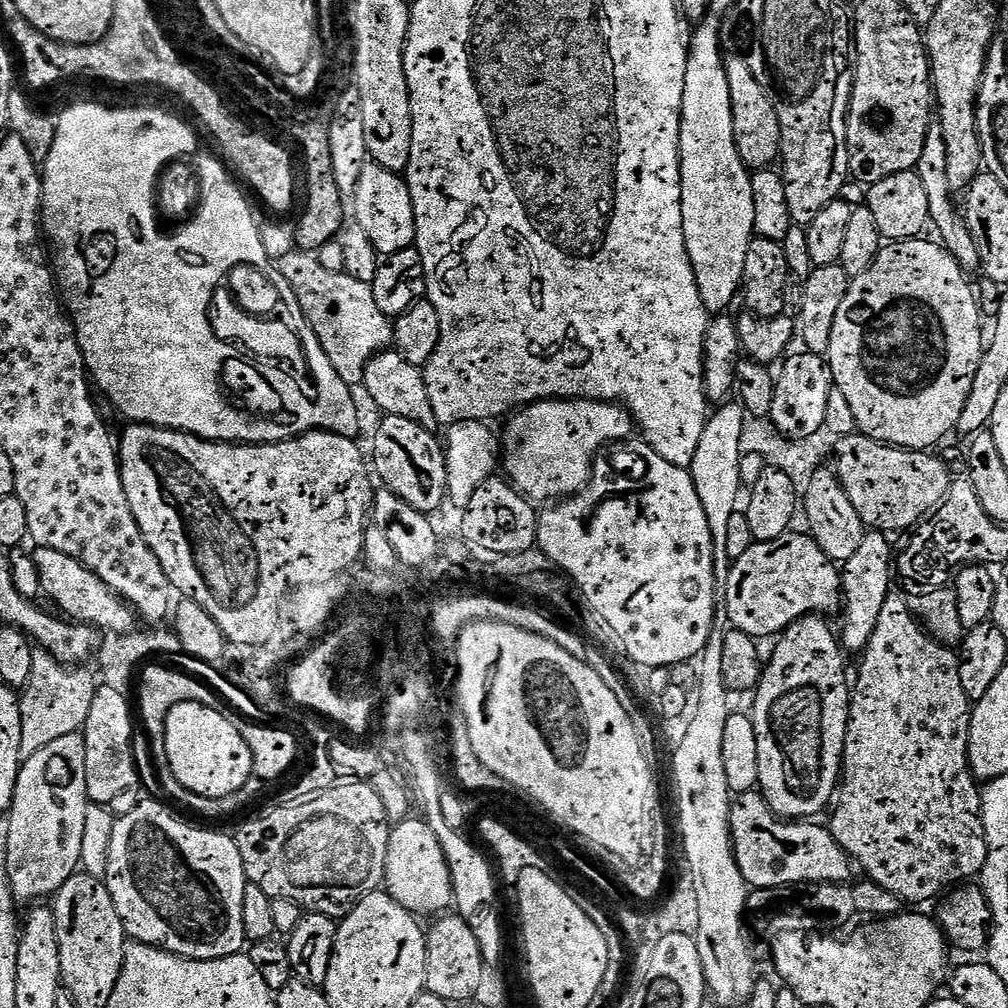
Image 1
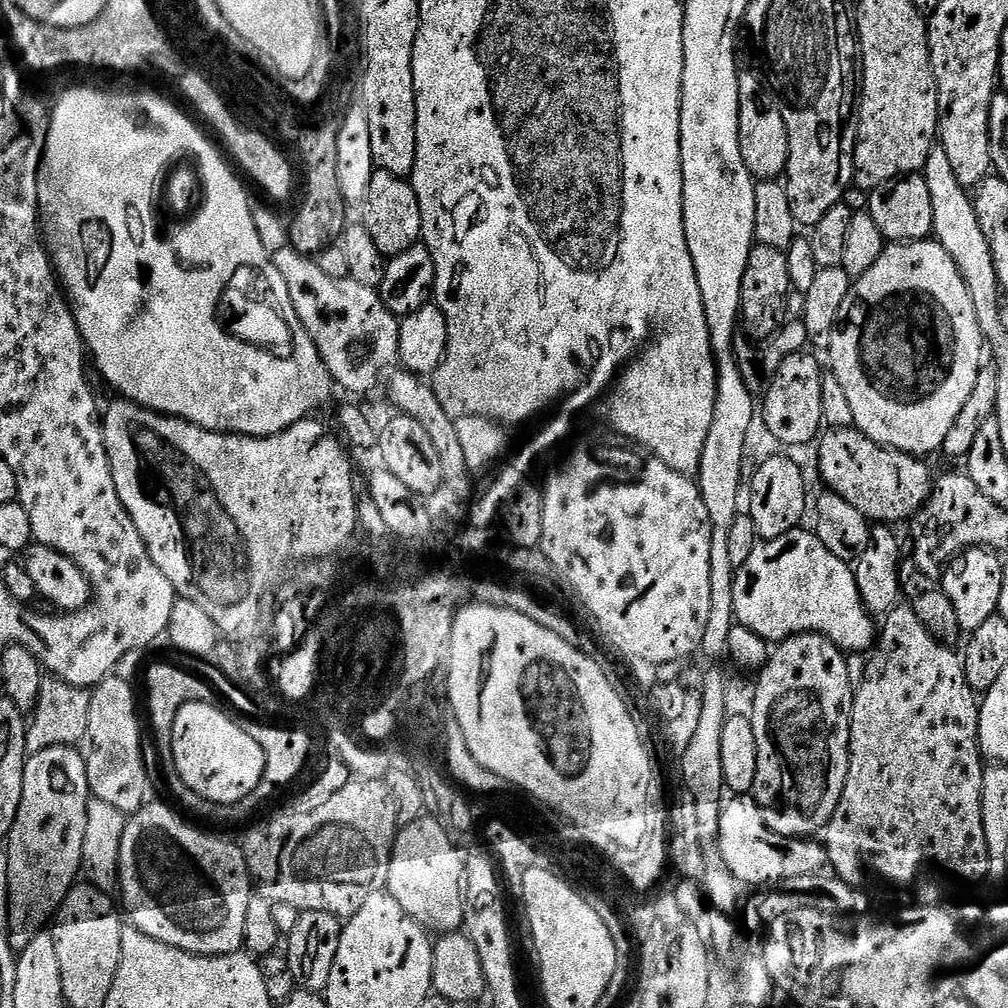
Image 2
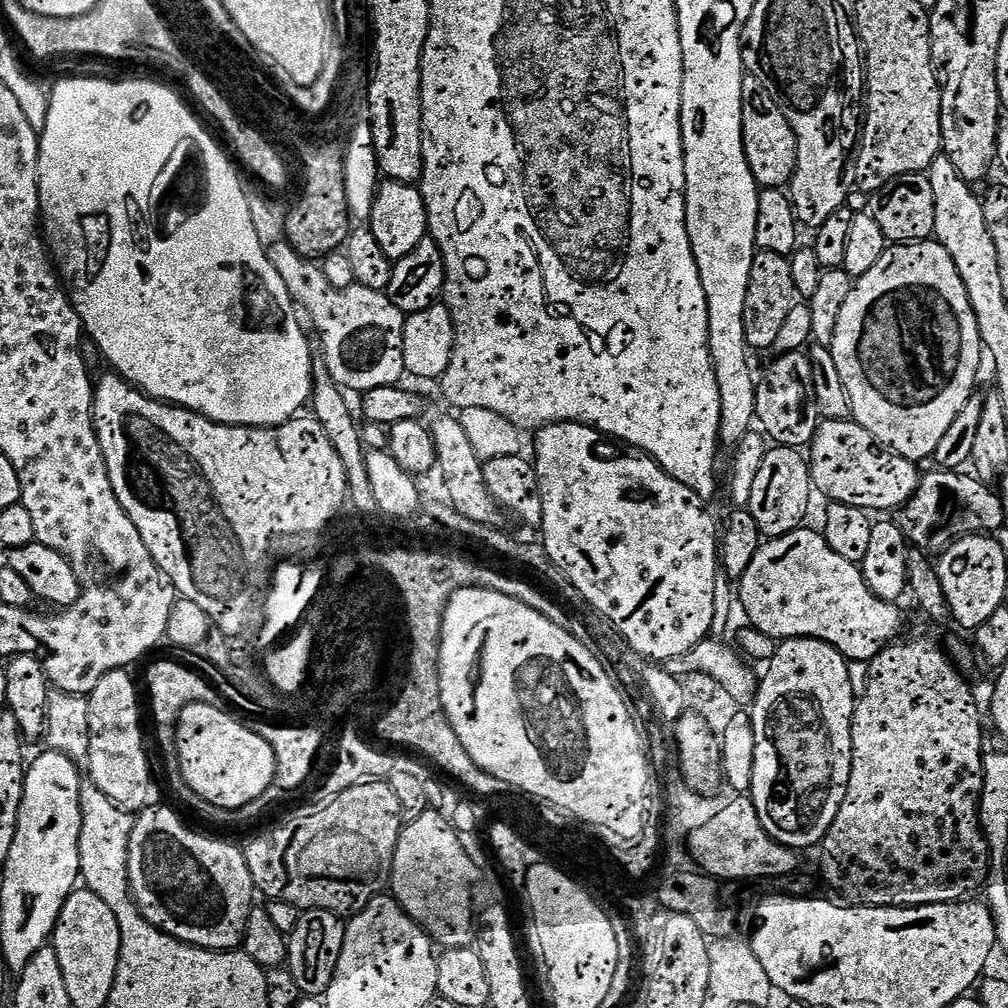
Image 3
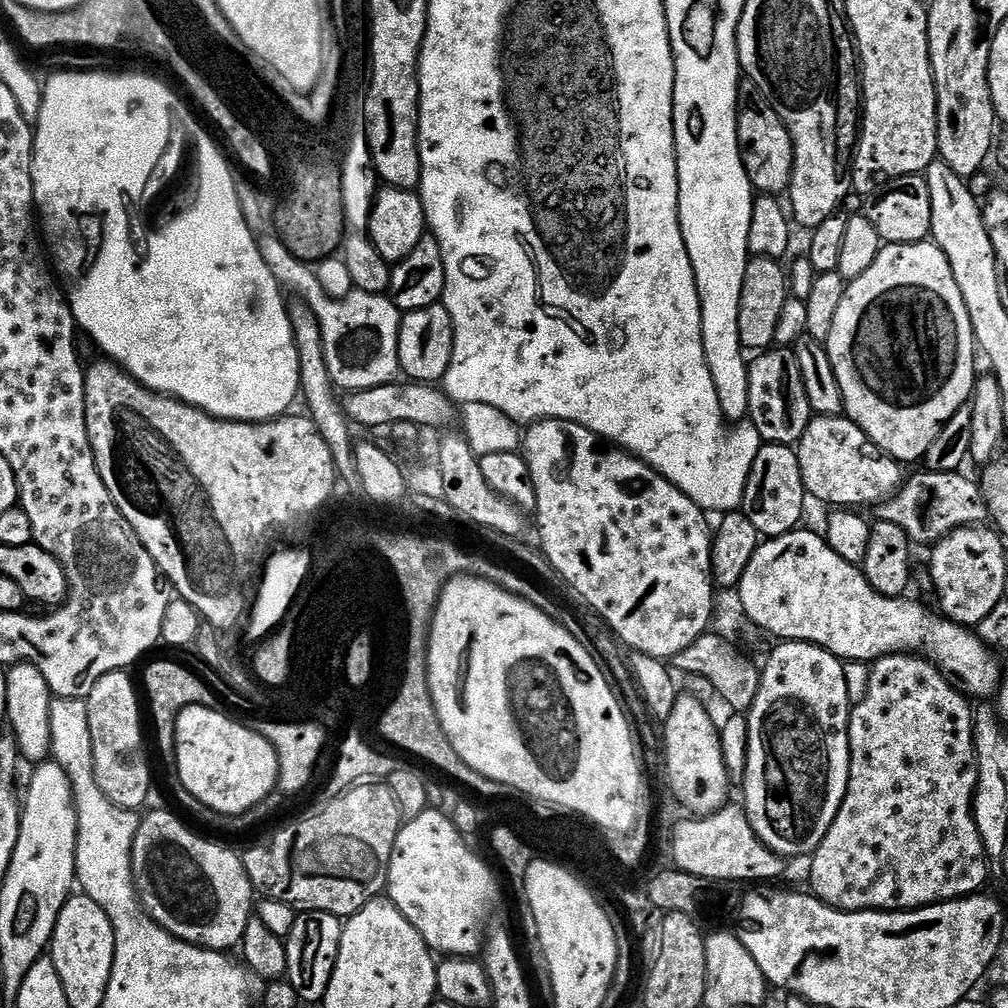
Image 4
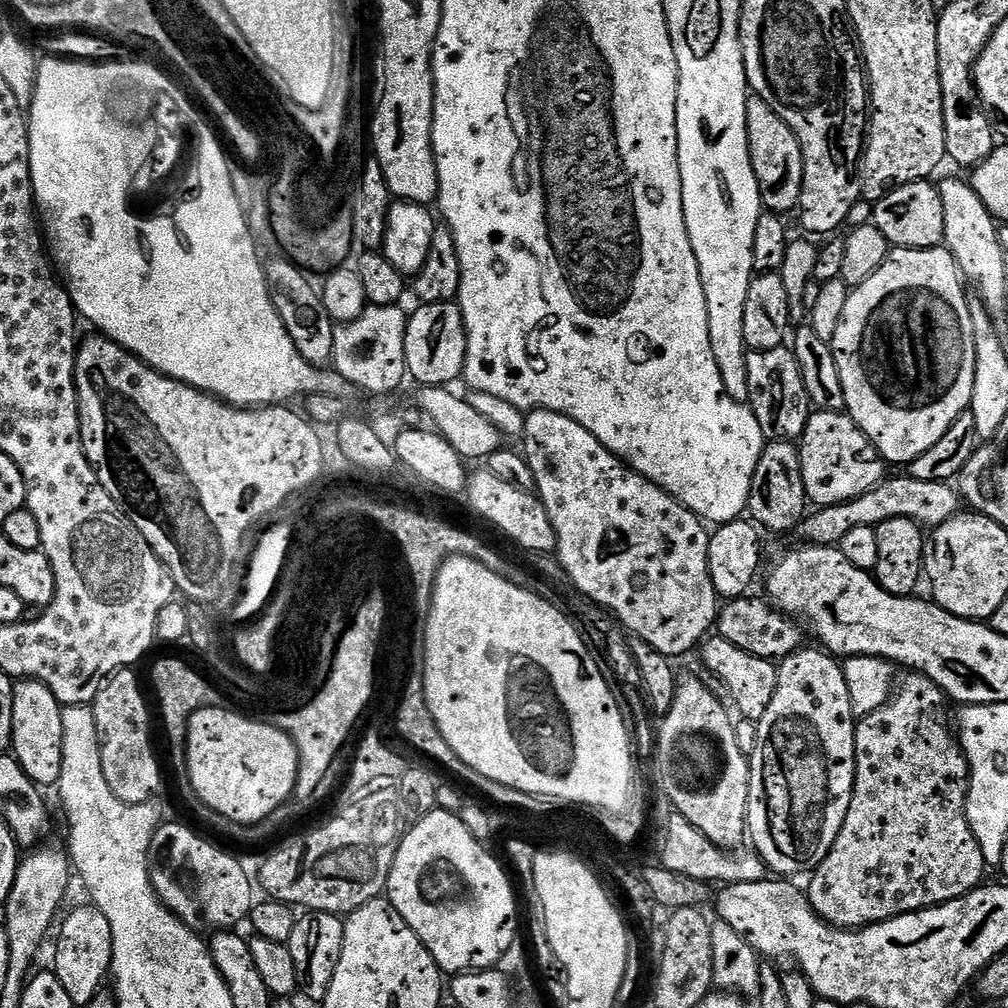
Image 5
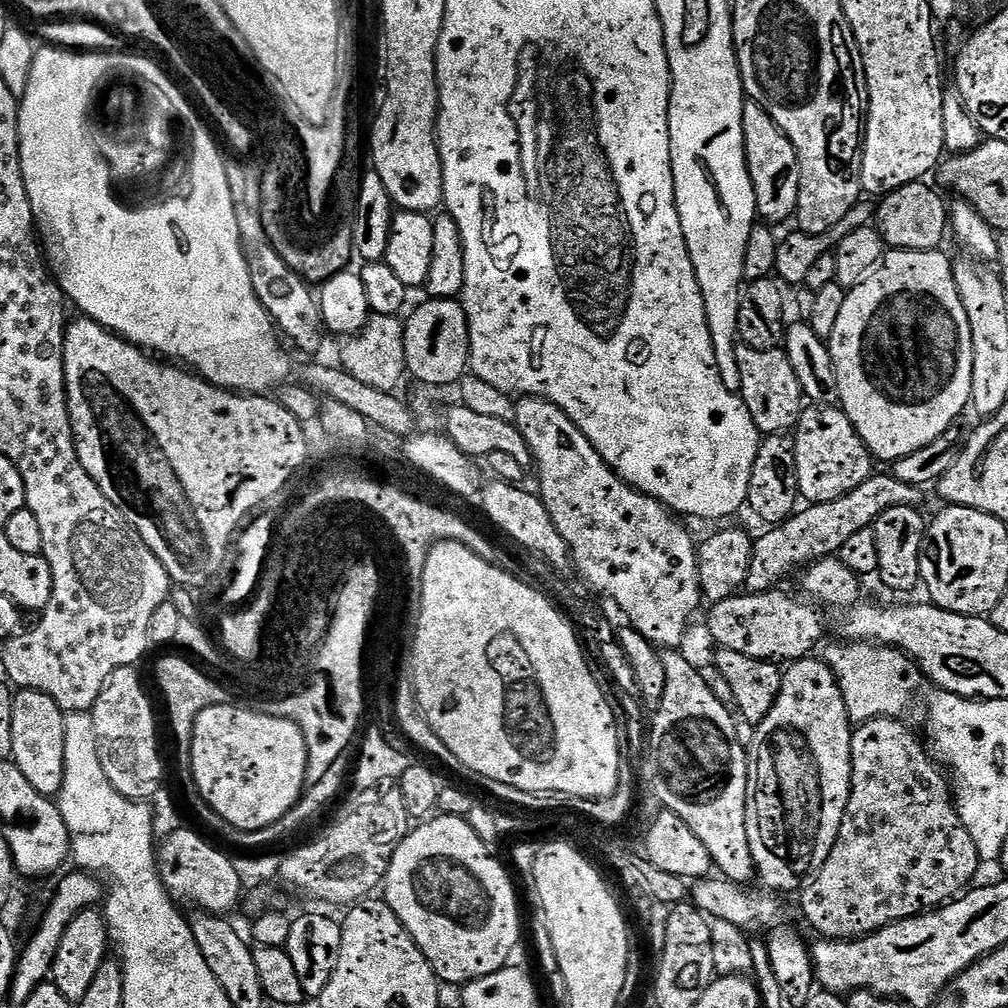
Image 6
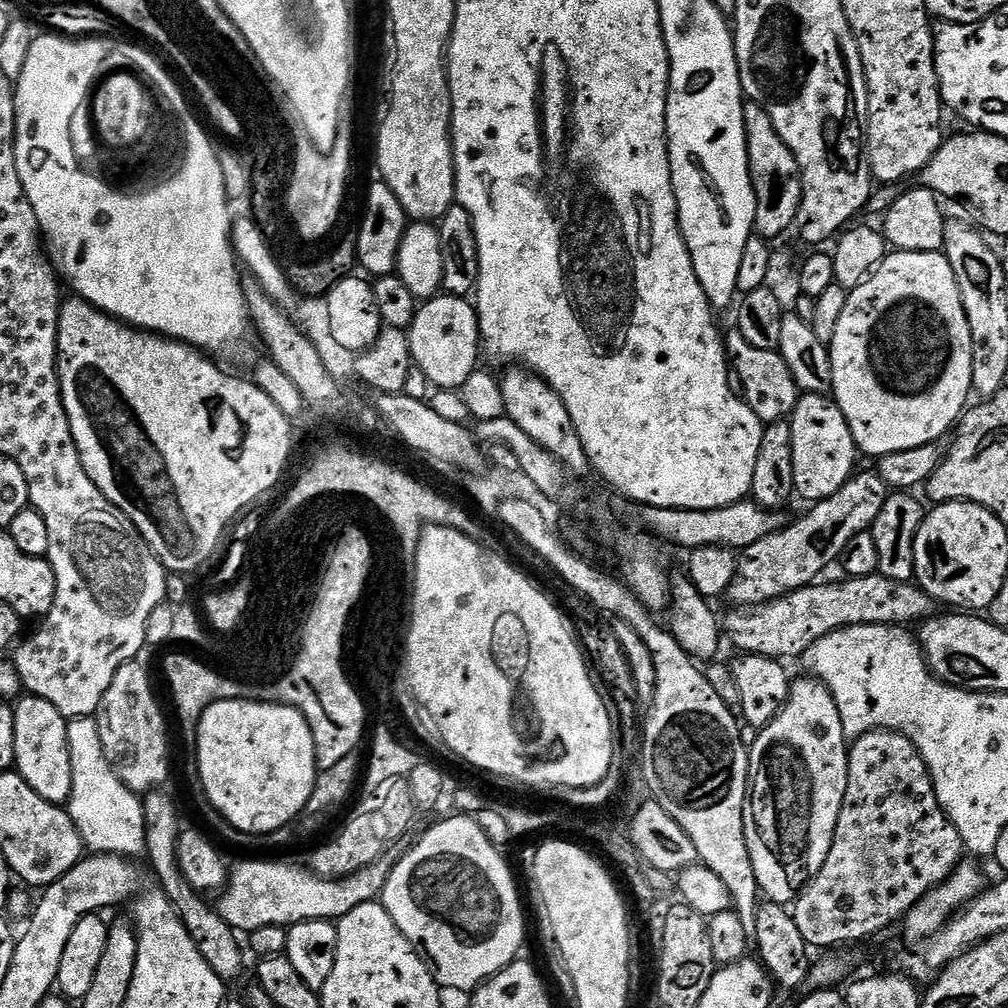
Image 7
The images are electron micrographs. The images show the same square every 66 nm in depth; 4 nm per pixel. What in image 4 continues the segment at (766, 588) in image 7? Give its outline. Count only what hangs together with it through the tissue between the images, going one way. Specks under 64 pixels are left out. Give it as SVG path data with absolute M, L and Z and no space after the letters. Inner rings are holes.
M921 470L903 481L902 487L887 502L879 505L879 519L889 520L902 530L906 530L909 540L917 545L935 545L956 528L972 526L977 523L976 511L981 511L982 504L977 493L968 485L964 474L954 472L929 472Z

